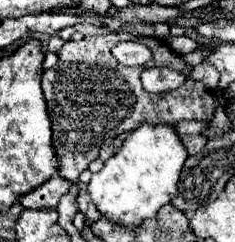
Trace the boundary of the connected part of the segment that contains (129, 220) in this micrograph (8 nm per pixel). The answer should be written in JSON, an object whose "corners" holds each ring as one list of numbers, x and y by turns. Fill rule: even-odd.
{"corners":[[142,123,128,133,122,147,92,175,88,191,102,215,122,225,140,225,176,195,178,177,186,159,188,151,174,125]]}

